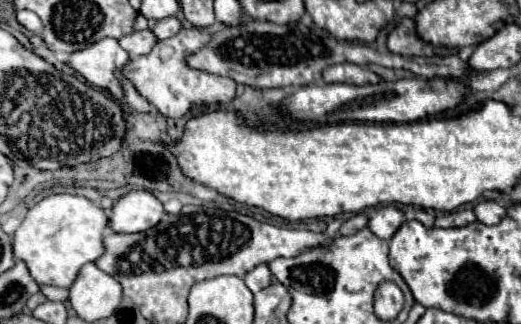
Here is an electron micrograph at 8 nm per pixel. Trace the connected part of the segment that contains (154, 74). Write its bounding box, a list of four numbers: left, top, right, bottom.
[124,28,236,117]

